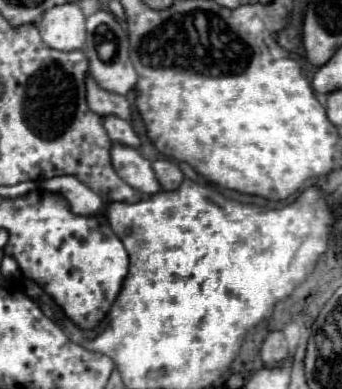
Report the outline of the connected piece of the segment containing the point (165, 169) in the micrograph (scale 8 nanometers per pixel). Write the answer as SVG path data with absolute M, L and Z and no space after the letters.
M157 159L157 161L153 161L153 171L155 171L155 177L157 177L161 189L165 189L165 191L177 189L183 181L183 173L179 171L175 161Z

